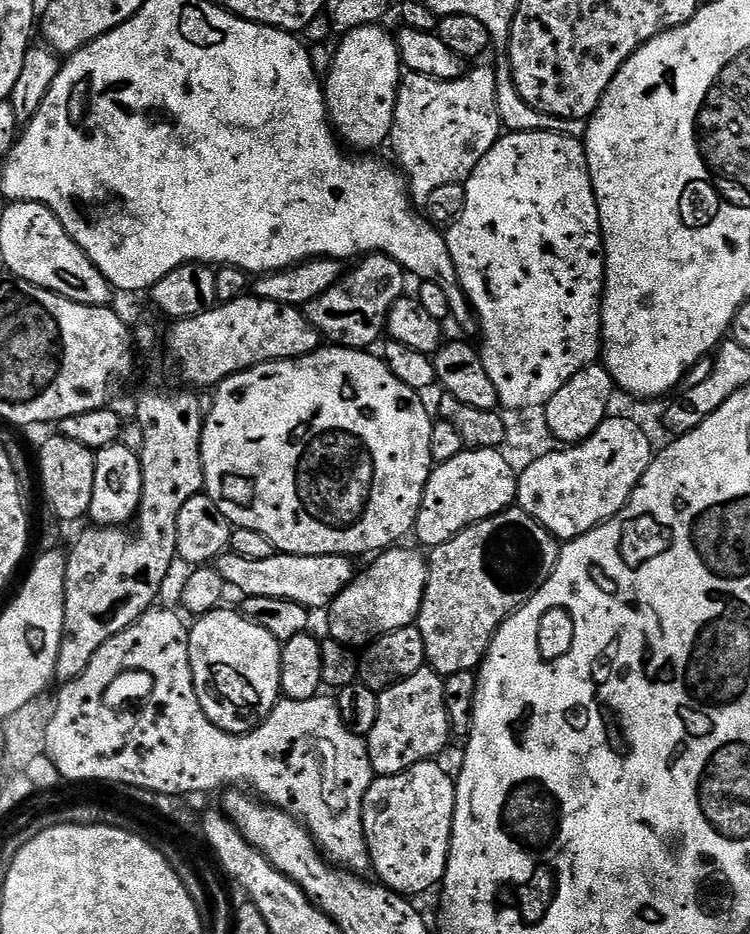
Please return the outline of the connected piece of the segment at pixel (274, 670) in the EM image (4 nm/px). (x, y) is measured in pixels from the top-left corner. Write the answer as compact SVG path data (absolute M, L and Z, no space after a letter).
M221 606L212 612L207 612L191 625L188 634L188 653L190 654L192 685L206 718L210 718L214 726L233 734L251 732L272 713L272 708L282 696L280 690L281 647L281 641L275 640L270 630L262 630L262 626L254 626L254 622L241 616L239 611L232 609L231 612L228 606Z

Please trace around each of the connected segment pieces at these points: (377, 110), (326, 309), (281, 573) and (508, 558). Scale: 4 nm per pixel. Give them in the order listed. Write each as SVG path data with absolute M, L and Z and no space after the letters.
M372 23L343 33L341 40L344 41L339 41L332 69L322 84L328 119L339 139L352 150L376 148L392 134L402 65L393 33L382 27Z
M369 254L353 264L326 294L306 305L306 315L325 341L342 348L368 350L385 335L390 306L405 295L406 273L398 262L379 254Z
M231 550L217 556L214 567L222 574L229 589L237 588L241 597L286 598L304 608L327 609L332 599L354 578L353 561L347 556L285 556L273 554L270 558L238 558Z
M518 506L471 524L466 530L450 538L450 542L431 549L426 556L428 577L422 606L414 625L422 634L427 667L442 678L479 669L496 629L507 618L510 610L526 603L528 597L540 587L552 565L556 563L557 555L558 544L554 537Z

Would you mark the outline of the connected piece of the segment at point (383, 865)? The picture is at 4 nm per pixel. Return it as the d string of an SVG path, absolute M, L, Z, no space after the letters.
M425 762L410 766L405 772L399 772L393 776L376 776L373 779L370 790L366 790L366 798L362 806L362 826L364 827L364 841L368 847L368 859L371 871L376 871L376 876L381 885L391 888L393 892L405 897L416 898L419 892L428 892L432 887L439 885L444 879L444 871L448 868L448 851L450 850L450 838L452 837L452 819L454 818L454 806L456 805L456 782L450 775L447 776L436 762Z

